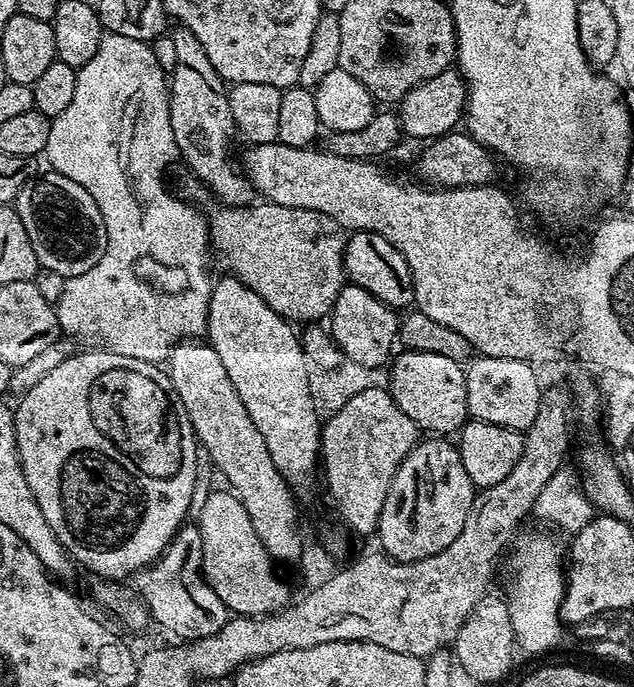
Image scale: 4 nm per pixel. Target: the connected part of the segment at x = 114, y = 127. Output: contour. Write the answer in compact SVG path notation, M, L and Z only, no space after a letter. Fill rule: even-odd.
M109 32L104 35L102 42L98 46L98 54L94 54L94 58L90 58L90 62L86 62L86 66L82 66L76 73L76 85L74 86L74 102L70 102L70 106L66 106L66 110L62 110L62 114L58 114L52 120L52 129L50 130L50 138L46 142L44 152L50 163L51 171L62 174L66 178L70 178L74 182L78 182L78 186L82 186L90 194L90 198L94 198L94 202L98 202L98 210L102 214L102 222L106 226L106 250L102 254L102 258L98 258L98 266L94 266L90 270L86 270L86 274L78 274L77 276L67 277L64 281L64 289L62 290L62 298L54 305L56 310L56 317L60 323L61 333L65 337L71 338L73 341L79 342L84 346L95 346L100 350L107 350L114 354L122 354L126 358L138 358L139 360L145 360L151 364L160 364L161 362L167 361L169 353L177 344L181 342L191 341L193 338L200 338L207 333L208 330L208 303L212 297L212 289L214 287L213 277L208 277L208 256L210 260L210 237L208 234L208 222L203 211L199 212L195 203L189 202L187 199L175 196L174 193L168 192L168 188L164 185L164 171L168 168L168 163L172 159L176 160L178 153L175 144L174 130L171 129L170 122L170 100L169 100L169 77L166 75L165 70L158 64L157 59L154 56L154 50L152 49L151 43L143 40L135 40L134 38L126 38L122 34L114 34Z

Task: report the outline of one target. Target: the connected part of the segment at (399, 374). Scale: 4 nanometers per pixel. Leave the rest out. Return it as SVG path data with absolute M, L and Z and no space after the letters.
M407 350L401 353L401 356L397 355L390 364L390 369L392 368L390 391L394 402L398 402L398 410L402 410L402 414L406 414L406 418L410 418L410 422L414 422L417 428L425 433L459 433L470 419L466 400L465 365L442 354Z

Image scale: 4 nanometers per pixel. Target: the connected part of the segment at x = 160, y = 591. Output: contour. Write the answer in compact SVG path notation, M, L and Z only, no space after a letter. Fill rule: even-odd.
M185 523L184 527L176 533L174 539L168 543L168 549L162 553L147 568L140 569L134 577L134 588L144 605L148 607L148 615L153 621L156 620L168 632L181 636L181 641L195 642L205 640L211 636L218 636L222 626L226 626L230 619L228 607L214 594L214 590L208 585L204 576L204 555L202 554L202 534L195 523Z

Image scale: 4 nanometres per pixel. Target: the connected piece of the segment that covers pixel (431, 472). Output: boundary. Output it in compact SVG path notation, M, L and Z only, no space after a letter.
M421 439L396 472L386 502L382 502L378 529L379 547L385 556L402 562L430 558L462 534L478 489L466 474L466 466L462 466L459 447L448 440Z

